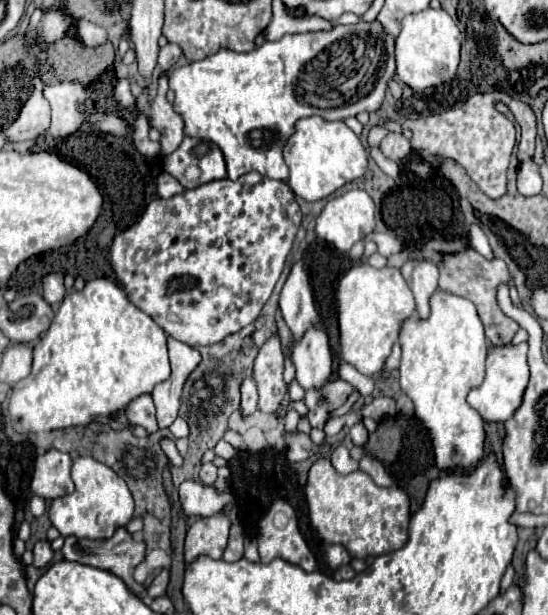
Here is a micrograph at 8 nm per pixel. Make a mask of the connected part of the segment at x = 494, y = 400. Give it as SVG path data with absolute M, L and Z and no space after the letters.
M527 343L491 347L487 355L487 375L481 387L469 393L469 405L481 413L485 421L503 423L515 415L521 407L525 387L529 383L529 365L527 365Z

